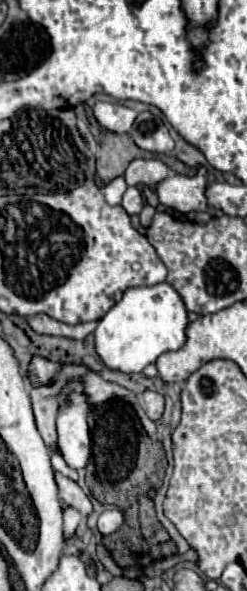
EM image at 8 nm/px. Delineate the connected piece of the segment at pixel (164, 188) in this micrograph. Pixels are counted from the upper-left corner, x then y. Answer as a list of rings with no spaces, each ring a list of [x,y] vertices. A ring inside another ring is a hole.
[[[199,171],[193,177],[187,175],[169,175],[159,187],[157,187],[157,197],[163,205],[179,211],[179,213],[189,213],[189,211],[205,211],[209,207],[207,201],[207,171]]]

